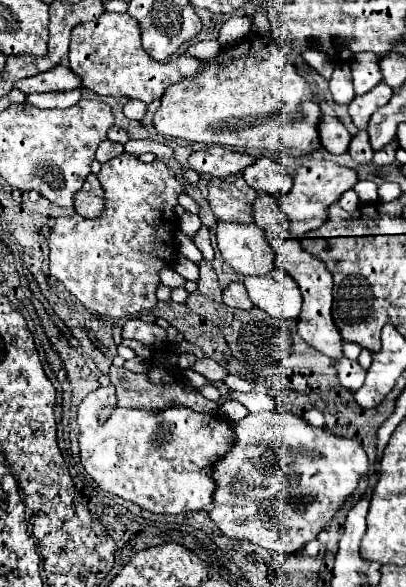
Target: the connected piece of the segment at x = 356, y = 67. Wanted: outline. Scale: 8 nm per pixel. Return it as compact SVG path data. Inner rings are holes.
M360 52L353 55L349 62L353 87L356 95L363 95L379 85L379 57L371 52Z

